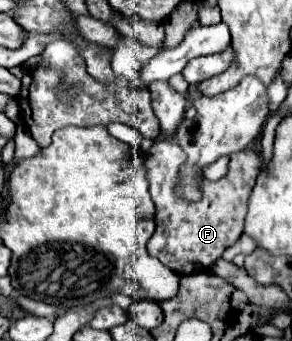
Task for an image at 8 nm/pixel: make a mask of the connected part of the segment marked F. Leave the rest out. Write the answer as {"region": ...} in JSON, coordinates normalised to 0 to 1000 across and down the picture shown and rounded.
{"region":[[[541,408],[521,419],[500,490],[514,572],[534,601],[534,677],[507,707],[507,742],[555,765],[610,806],[658,806],[664,795],[712,795],[767,742],[774,724],[801,718],[836,677],[836,636],[849,619],[849,578],[890,507],[890,443],[822,443],[788,460],[774,519],[753,531],[692,531],[699,578],[678,595],[623,595],[589,560],[616,484],[637,455],[596,408]]]}

